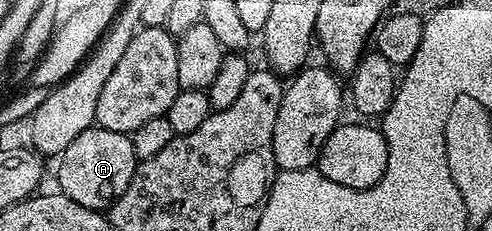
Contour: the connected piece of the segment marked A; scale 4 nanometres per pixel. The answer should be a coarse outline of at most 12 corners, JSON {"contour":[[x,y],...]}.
{"contour":[[94,125],[58,155],[58,193],[110,211],[137,159]]}

